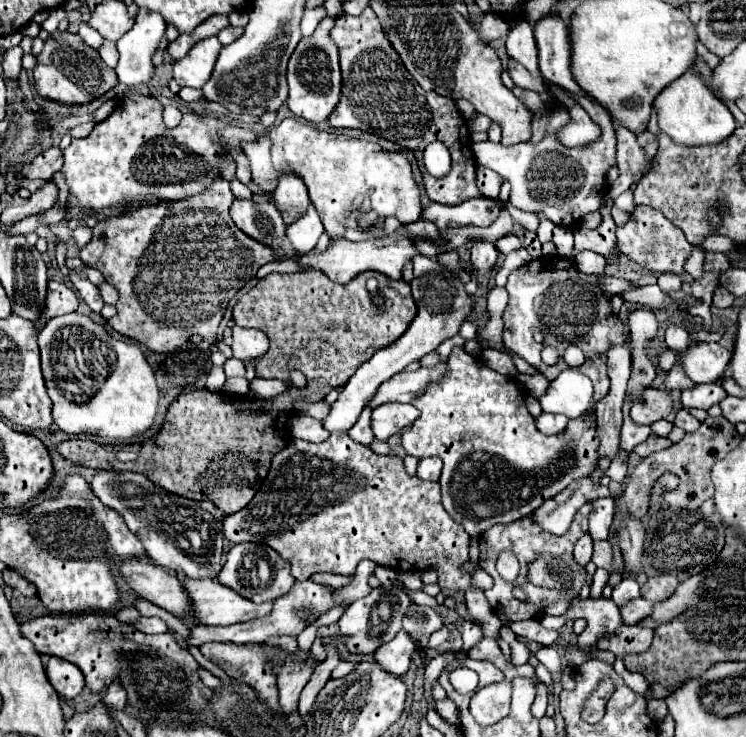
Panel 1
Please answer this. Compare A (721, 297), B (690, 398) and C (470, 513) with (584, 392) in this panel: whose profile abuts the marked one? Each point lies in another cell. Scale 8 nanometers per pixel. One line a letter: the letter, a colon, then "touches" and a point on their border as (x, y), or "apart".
A: apart
B: apart
C: touches (581, 417)

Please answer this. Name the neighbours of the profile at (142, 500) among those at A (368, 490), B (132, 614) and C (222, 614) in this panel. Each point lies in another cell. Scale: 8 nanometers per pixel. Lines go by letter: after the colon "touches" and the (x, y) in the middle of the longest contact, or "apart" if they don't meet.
A: touches (222, 528)
B: apart
C: touches (201, 578)

